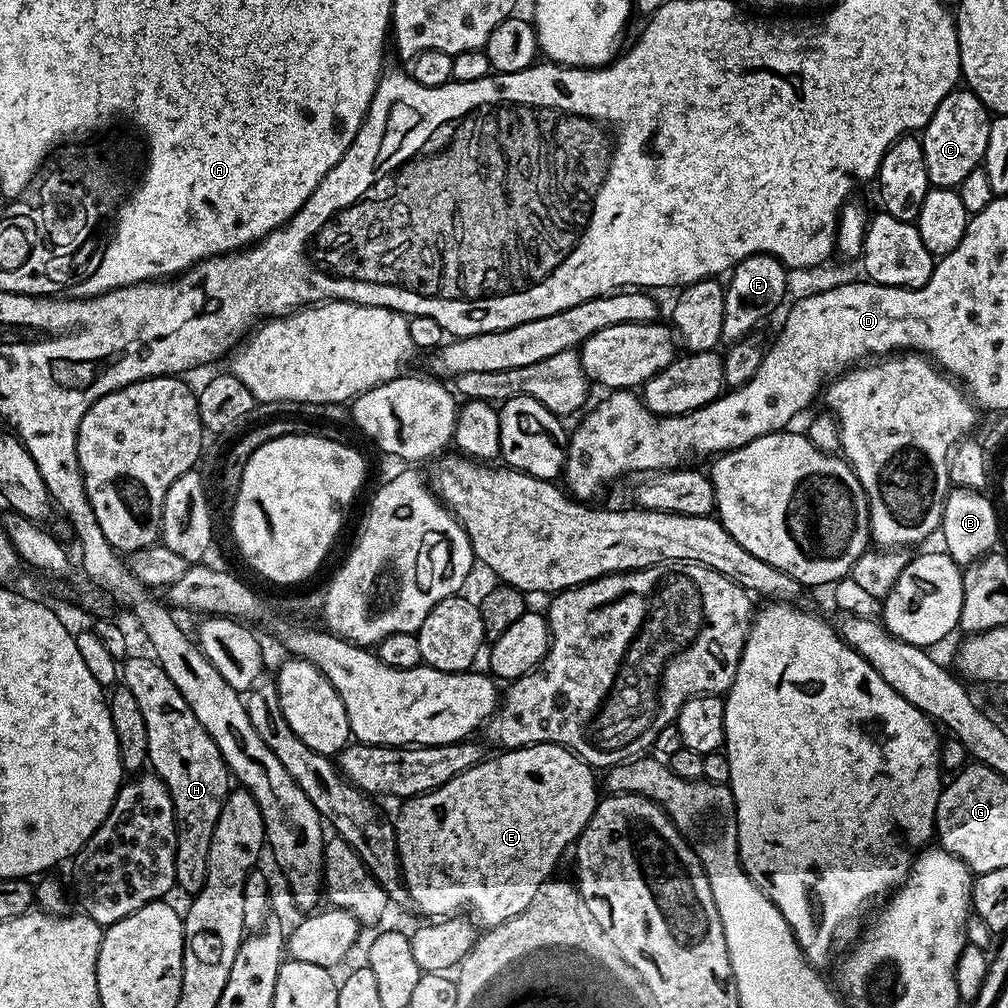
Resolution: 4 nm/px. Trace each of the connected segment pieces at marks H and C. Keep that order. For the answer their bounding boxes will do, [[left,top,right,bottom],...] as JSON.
[[122,655,230,894],[922,90,992,189]]

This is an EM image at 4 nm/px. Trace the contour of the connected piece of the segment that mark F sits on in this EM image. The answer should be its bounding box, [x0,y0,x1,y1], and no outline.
[720,254,789,346]

